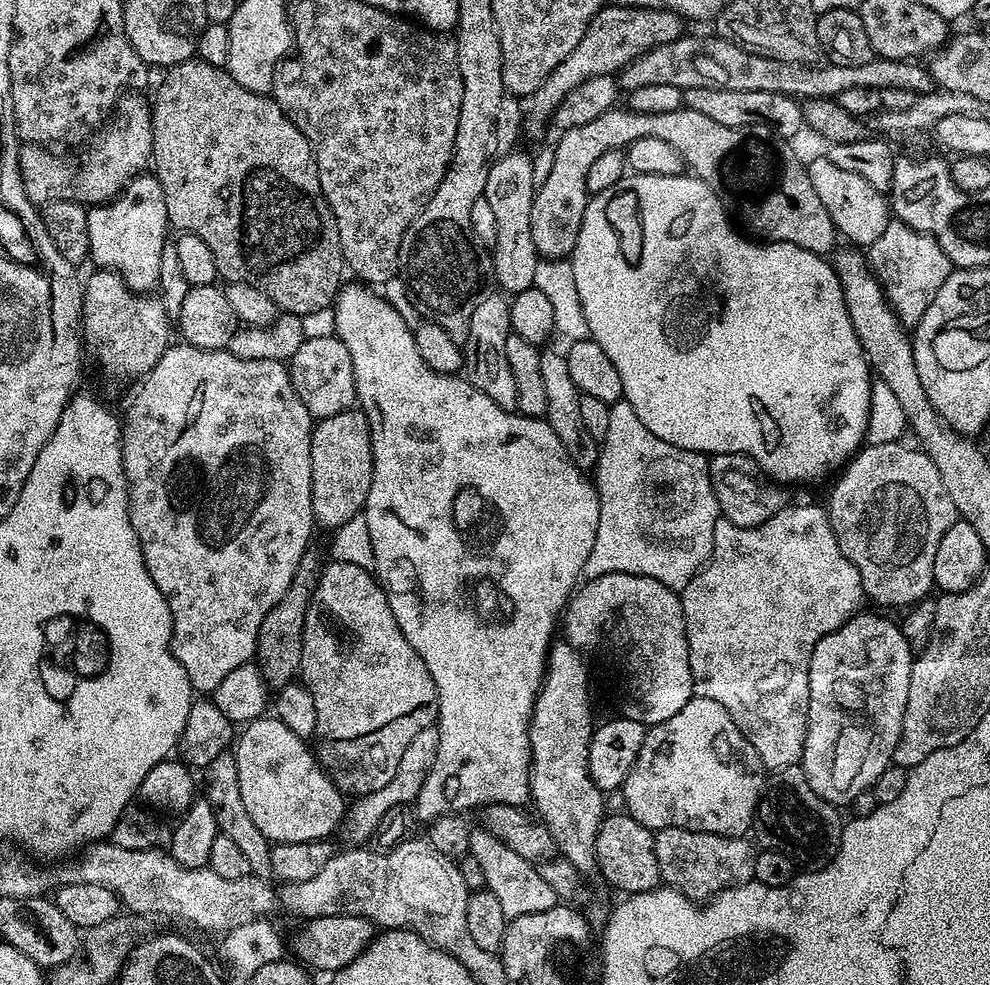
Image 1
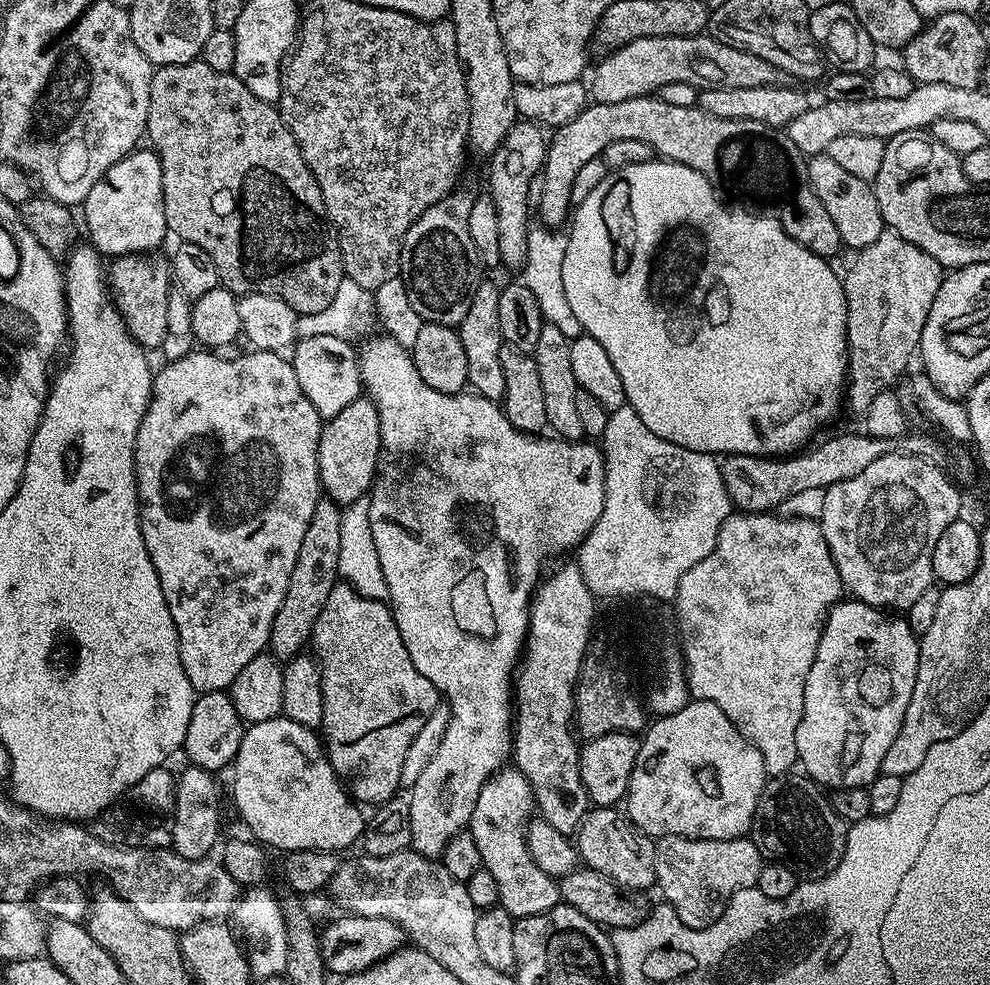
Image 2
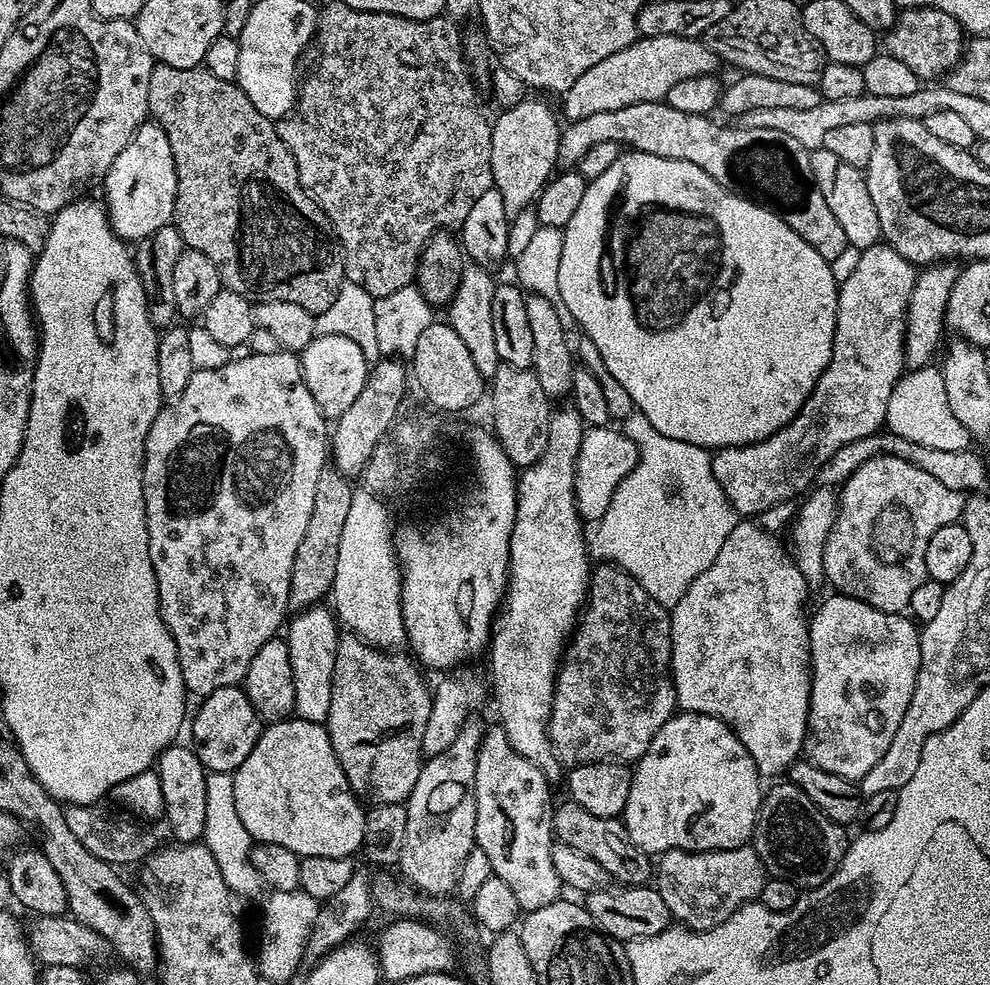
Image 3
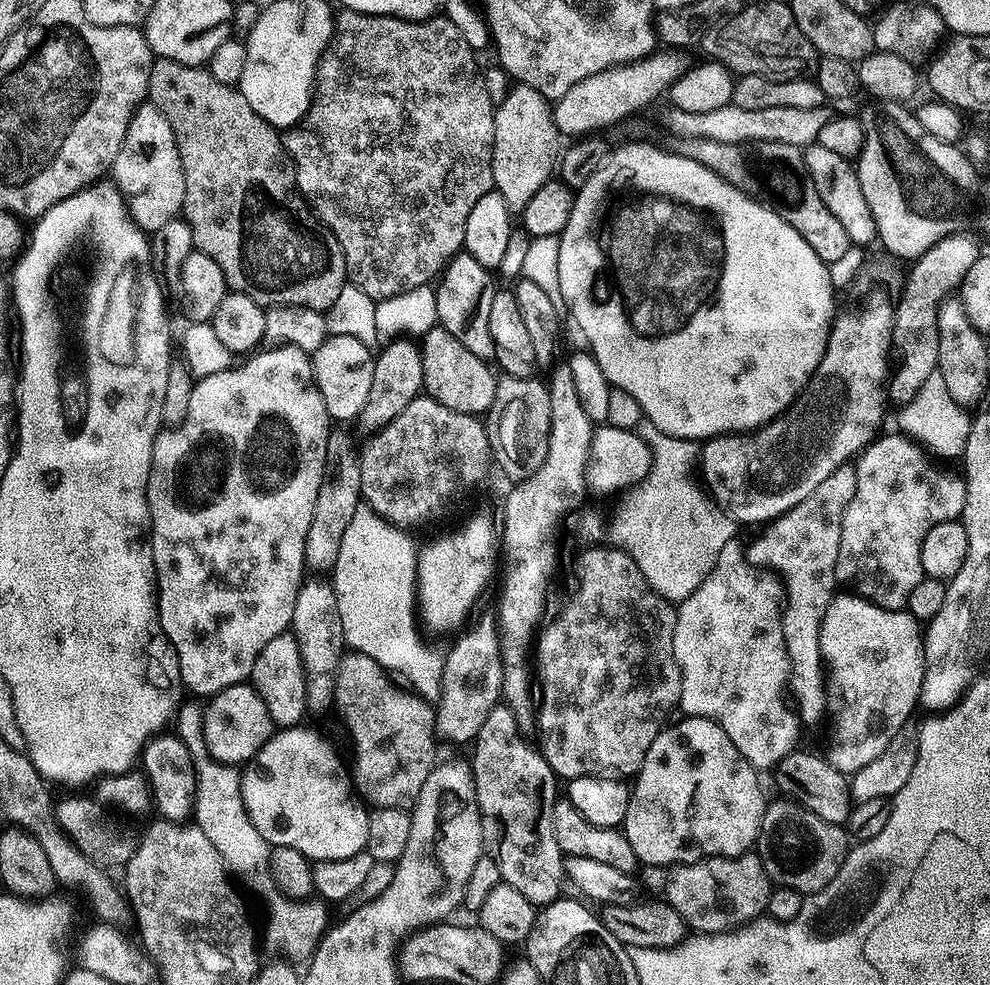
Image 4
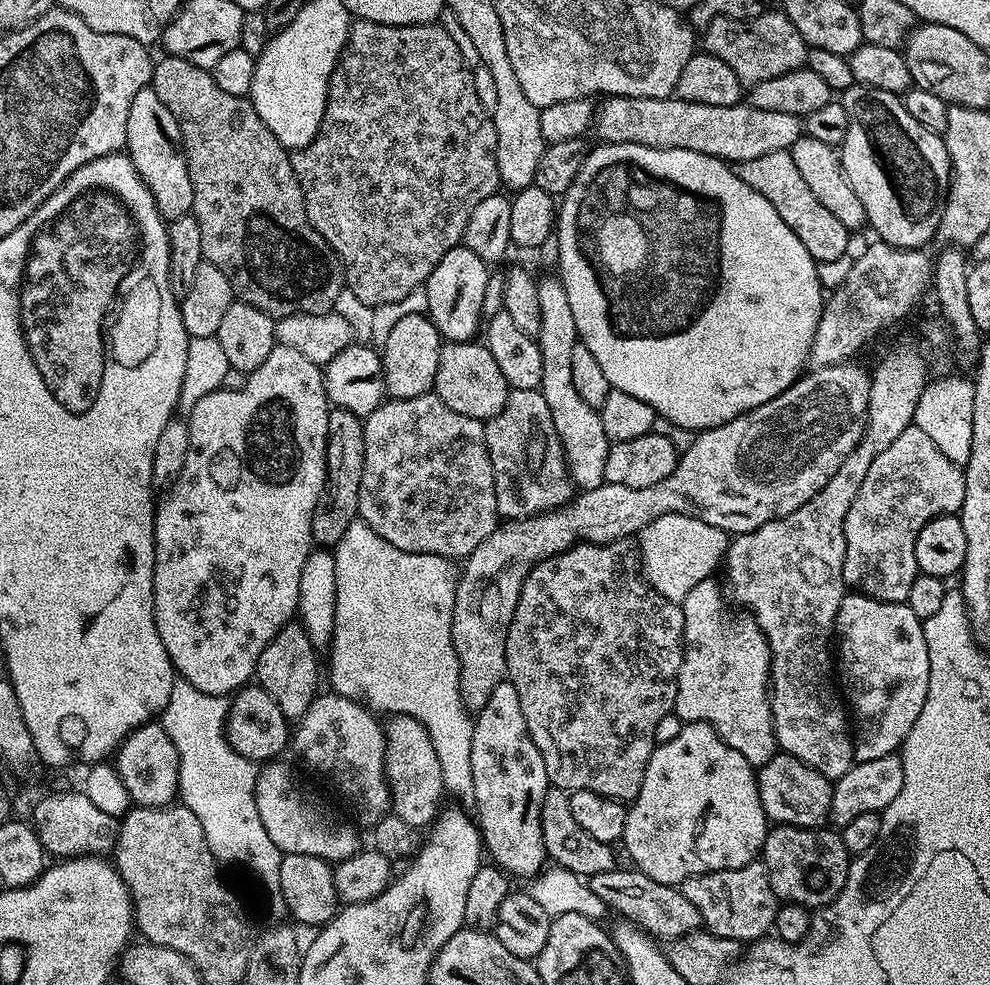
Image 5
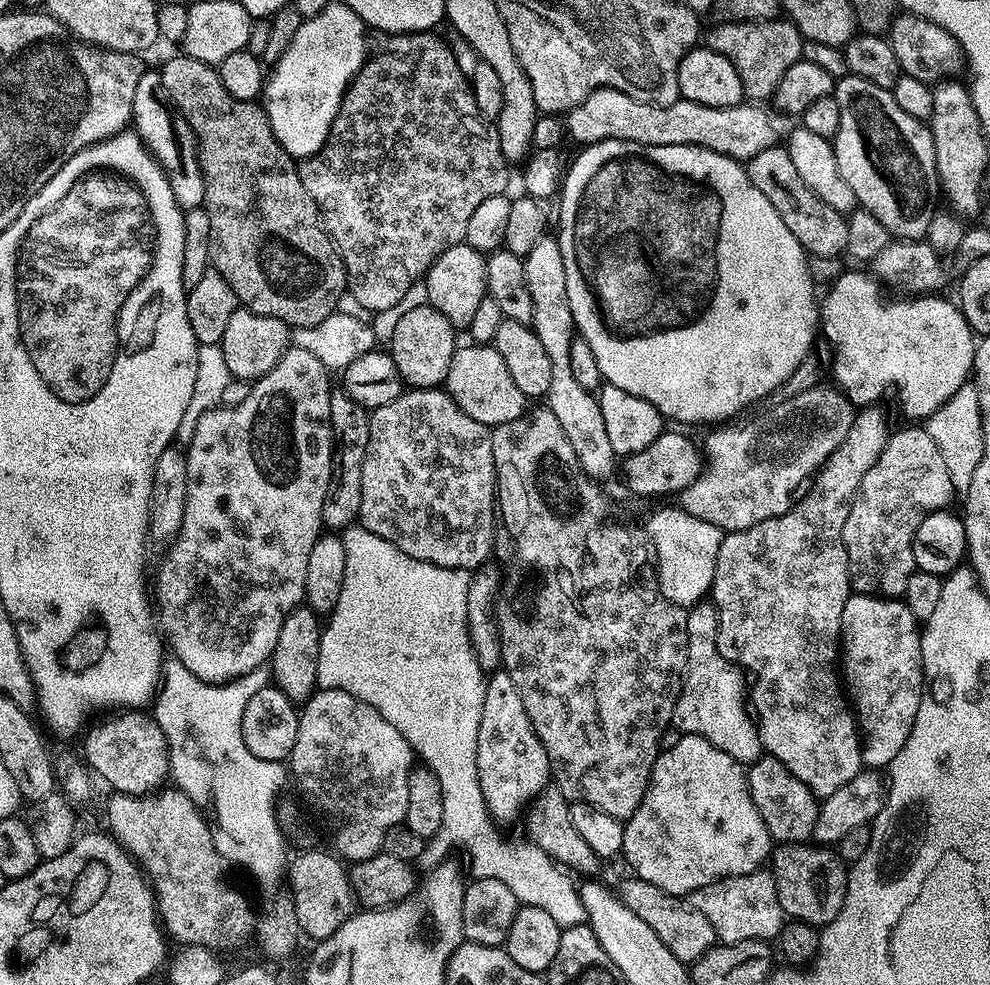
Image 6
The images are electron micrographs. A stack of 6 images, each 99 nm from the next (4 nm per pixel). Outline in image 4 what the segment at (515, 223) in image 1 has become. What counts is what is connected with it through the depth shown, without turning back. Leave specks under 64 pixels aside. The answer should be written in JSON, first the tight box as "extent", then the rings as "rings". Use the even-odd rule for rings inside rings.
{"extent":[492,86,558,210],"rings":[[[512,86],[504,92],[502,99],[495,105],[494,114],[494,150],[492,151],[492,183],[495,191],[502,194],[509,209],[522,210],[538,190],[548,183],[554,172],[554,165],[558,160],[556,138],[558,131],[552,119],[553,105],[545,100],[538,90],[523,86]]]}

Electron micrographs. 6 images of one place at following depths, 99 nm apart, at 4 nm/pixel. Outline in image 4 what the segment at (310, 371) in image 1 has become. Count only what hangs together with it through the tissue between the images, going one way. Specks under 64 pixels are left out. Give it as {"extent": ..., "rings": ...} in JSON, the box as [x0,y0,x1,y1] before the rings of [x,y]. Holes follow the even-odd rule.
{"extent":[311,335,374,422],"rings":[[[329,335],[322,346],[311,353],[312,373],[316,379],[318,390],[322,394],[322,402],[326,402],[329,417],[336,422],[355,421],[360,415],[362,406],[366,406],[366,397],[370,395],[370,382],[374,379],[374,352],[371,347],[364,345],[352,336]]]}

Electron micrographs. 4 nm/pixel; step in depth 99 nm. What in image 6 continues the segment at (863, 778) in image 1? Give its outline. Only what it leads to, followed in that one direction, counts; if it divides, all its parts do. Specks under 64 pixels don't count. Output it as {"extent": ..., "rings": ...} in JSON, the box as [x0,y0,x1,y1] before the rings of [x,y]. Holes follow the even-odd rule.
{"extent":[842,595,924,770],"rings":[[[849,595],[842,610],[842,680],[854,709],[856,723],[862,737],[864,763],[869,769],[884,770],[888,763],[906,746],[914,718],[918,714],[920,699],[924,693],[924,667],[920,649],[921,629],[900,598],[881,598],[879,596]]]}

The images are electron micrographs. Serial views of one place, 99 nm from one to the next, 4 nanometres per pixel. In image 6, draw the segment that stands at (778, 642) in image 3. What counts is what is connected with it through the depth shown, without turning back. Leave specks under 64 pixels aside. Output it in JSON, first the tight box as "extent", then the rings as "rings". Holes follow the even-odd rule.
{"extent":[671,602,762,766],"rings":[[[701,602],[687,609],[688,613],[688,669],[684,671],[684,679],[680,685],[680,696],[674,706],[671,727],[677,728],[677,733],[686,736],[701,736],[706,738],[718,750],[726,750],[730,758],[739,760],[747,766],[762,754],[760,732],[756,729],[755,719],[750,715],[746,703],[746,680],[741,671],[729,664],[720,656],[714,639],[714,608],[711,603]]]}

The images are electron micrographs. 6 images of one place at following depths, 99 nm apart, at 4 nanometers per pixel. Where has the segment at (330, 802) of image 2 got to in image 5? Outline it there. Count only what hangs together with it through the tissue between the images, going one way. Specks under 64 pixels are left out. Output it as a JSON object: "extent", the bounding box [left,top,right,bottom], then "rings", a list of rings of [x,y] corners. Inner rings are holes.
{"extent":[256,762,361,862],"rings":[[[280,762],[265,763],[256,778],[258,818],[262,818],[262,826],[266,826],[270,842],[274,842],[281,853],[314,854],[329,862],[345,860],[361,851],[359,834],[348,824],[335,824],[310,797],[304,796],[291,770],[276,763]]]}

